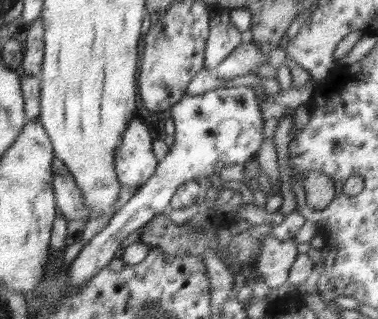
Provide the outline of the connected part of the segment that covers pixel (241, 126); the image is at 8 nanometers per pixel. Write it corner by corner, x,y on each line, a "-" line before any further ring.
237,86
223,87
220,89
205,92
205,94
191,96
185,93
179,102
175,103
169,110
169,117
173,119
175,124
174,143
167,151
167,154
158,161
157,168
153,172
153,176
140,186
138,191
131,199
119,208
109,223
101,232
93,236
91,240
82,248
79,254
73,260
67,274
67,285
79,285
94,276
97,276
99,270
106,267
115,256
115,252
119,250
119,246
129,234
133,234
135,230
147,224
153,217
167,212
169,210
172,196
175,194
177,187
189,181
197,181
199,178
210,178
210,174
219,176
221,168
228,164
238,163
246,164
257,154
263,142
264,119
261,116
261,103
257,99
255,87

